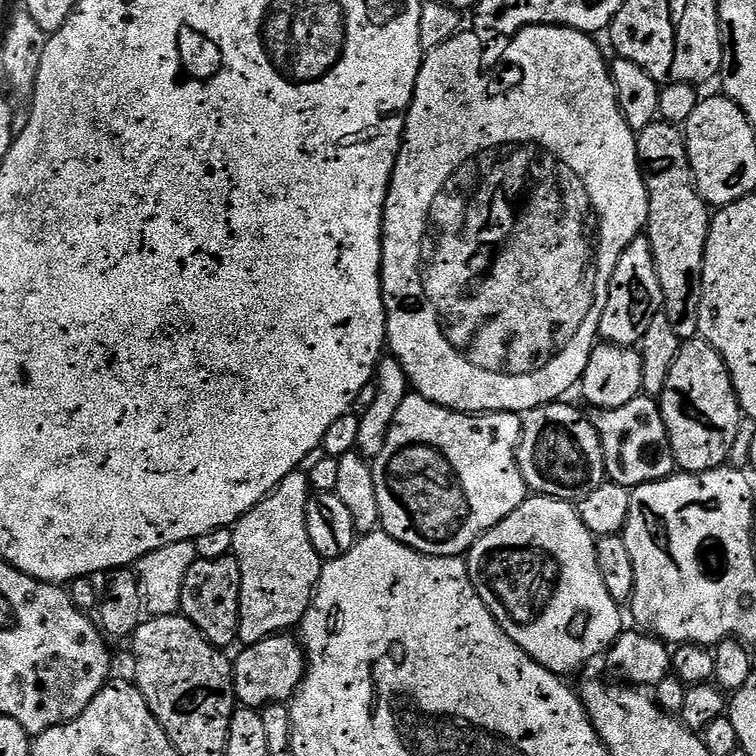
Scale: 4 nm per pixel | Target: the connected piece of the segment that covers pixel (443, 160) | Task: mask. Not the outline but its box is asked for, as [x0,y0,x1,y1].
[380,24,648,414]

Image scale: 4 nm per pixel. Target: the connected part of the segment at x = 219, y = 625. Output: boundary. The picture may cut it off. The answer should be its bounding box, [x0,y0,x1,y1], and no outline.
[180,554,240,650]

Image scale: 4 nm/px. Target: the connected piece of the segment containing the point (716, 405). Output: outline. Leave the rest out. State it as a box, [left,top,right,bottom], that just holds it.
[658,338,742,472]

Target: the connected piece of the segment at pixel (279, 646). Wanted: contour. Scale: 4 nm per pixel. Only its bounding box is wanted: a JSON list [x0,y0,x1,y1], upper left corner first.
[232,635,306,710]

